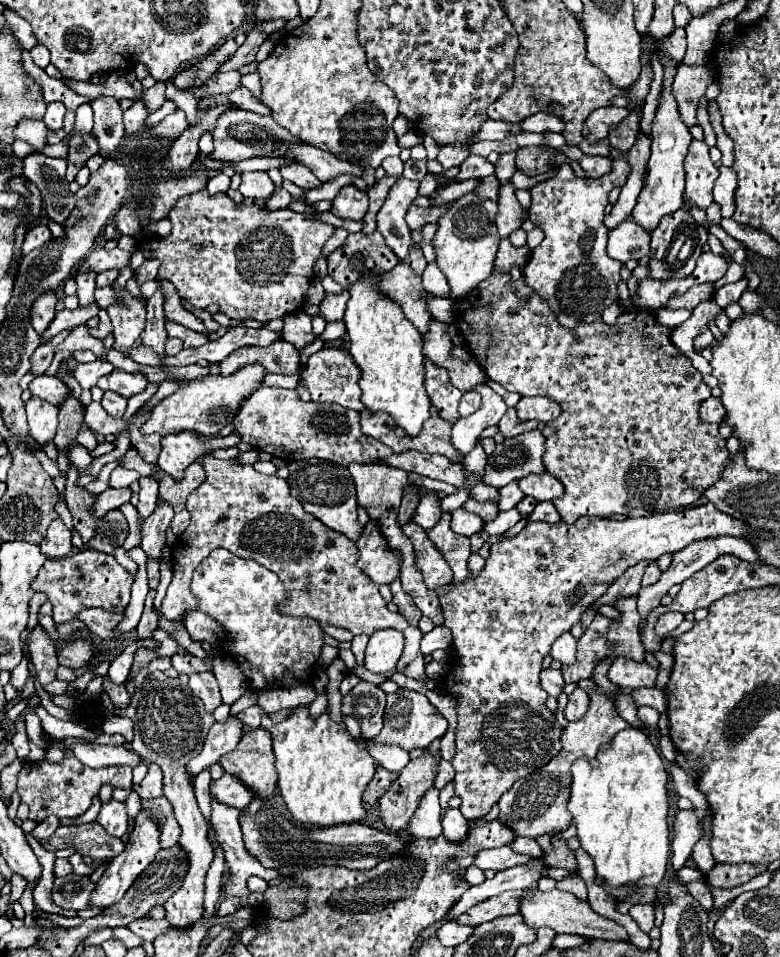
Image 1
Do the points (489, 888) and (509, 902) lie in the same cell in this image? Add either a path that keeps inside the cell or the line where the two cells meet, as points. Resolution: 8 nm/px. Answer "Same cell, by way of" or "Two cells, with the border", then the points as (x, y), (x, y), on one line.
Two cells, with the border (456, 921), (459, 916), (468, 912), (469, 908), (489, 900), (493, 896), (520, 889), (524, 891)

